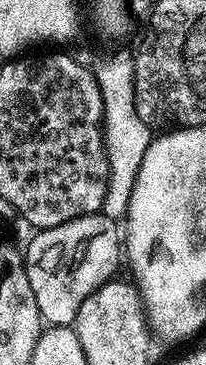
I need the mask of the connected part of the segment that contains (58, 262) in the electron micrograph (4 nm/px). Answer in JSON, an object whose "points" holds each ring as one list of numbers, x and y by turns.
{"points":[[103,213,76,217,64,225,41,228,24,247,24,262,28,273,28,285,32,285,32,297,36,297,36,305,40,309,43,320,52,327,69,327,77,317,85,299,98,287,111,280,114,269,124,255,124,239,120,227,115,220]]}

